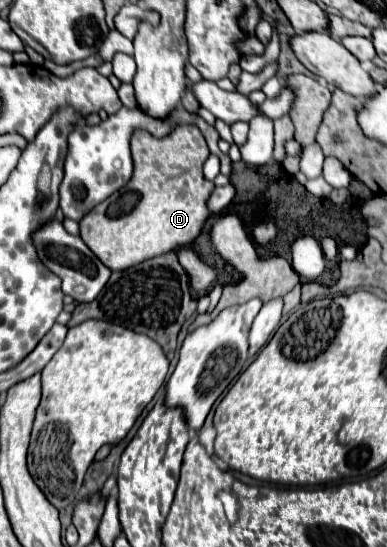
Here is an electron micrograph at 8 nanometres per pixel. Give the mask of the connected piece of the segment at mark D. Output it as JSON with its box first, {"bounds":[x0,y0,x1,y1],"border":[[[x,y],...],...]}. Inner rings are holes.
{"bounds":[80,125,214,271],"border":[[[178,125],[174,133],[164,139],[156,139],[146,131],[134,131],[130,149],[134,161],[134,173],[130,181],[122,189],[112,193],[106,201],[96,205],[96,209],[92,209],[80,221],[80,237],[92,249],[92,253],[112,271],[122,271],[138,265],[140,261],[164,255],[184,245],[192,245],[210,217],[208,199],[214,191],[214,183],[202,175],[202,165],[208,159],[210,151],[198,127]]]}

